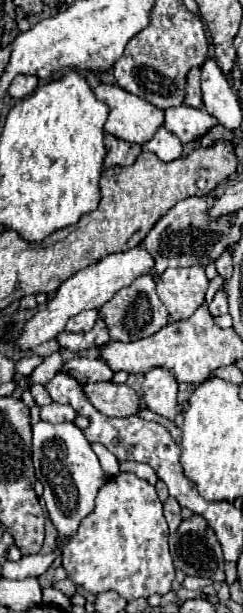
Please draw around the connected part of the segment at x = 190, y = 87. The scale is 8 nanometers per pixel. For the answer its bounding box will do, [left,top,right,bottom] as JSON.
[185,67,203,109]

